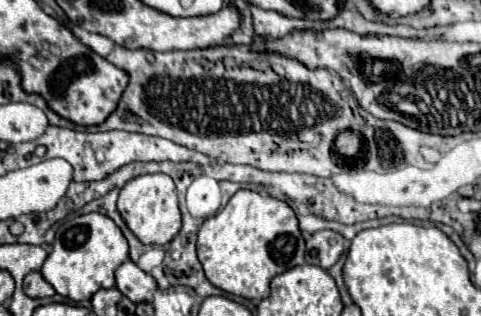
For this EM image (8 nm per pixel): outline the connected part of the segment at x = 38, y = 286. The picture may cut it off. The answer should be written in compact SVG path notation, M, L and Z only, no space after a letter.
M31 271L25 275L23 291L29 297L51 297L51 295L55 295L55 289L43 279L43 275L39 271Z

